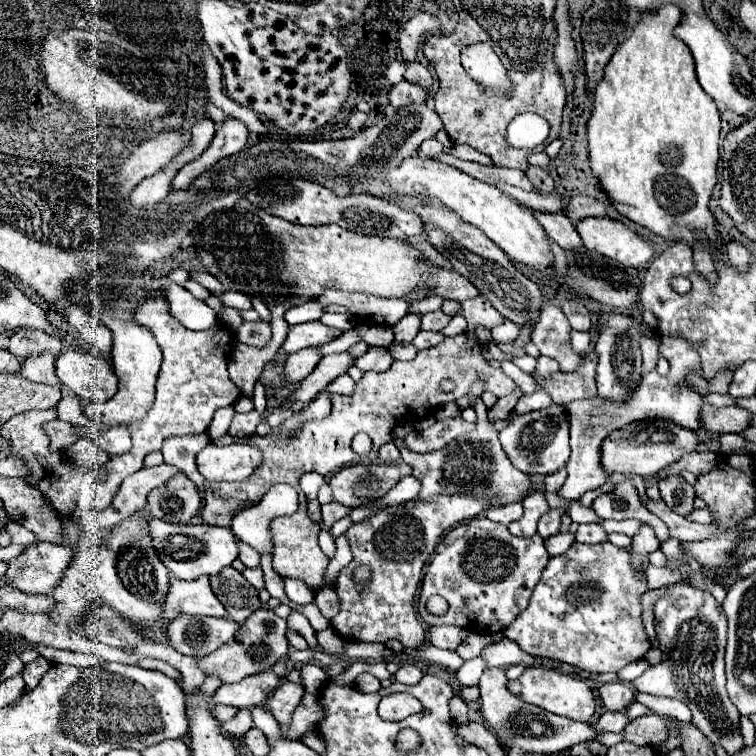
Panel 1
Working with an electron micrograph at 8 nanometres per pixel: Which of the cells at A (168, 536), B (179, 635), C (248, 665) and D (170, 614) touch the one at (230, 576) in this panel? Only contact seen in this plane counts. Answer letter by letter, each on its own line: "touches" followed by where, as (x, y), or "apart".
A: touches (220, 571)
B: touches (234, 620)
C: touches (250, 615)
D: touches (217, 598)

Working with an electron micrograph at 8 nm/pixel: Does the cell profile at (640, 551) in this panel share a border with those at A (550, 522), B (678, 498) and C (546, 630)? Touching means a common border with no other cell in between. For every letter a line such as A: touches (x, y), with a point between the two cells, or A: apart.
A: apart
B: apart
C: touches (634, 568)

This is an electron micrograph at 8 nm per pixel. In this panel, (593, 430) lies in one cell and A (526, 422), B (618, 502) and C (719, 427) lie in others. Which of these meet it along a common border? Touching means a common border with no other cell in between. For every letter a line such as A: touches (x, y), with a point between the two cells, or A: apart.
A: touches (569, 434)
B: touches (634, 486)
C: touches (699, 415)

